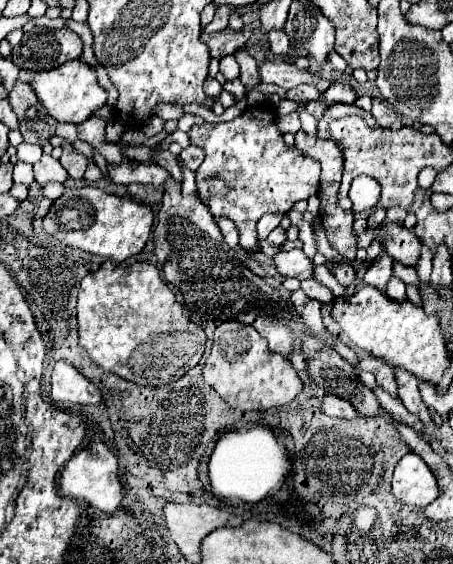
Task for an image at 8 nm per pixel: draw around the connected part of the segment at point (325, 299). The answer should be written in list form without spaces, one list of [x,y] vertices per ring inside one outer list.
[[[304,279],[302,281],[302,291],[310,297],[310,299],[316,299],[320,303],[330,303],[332,301],[332,291],[328,287],[324,287],[322,283],[318,283],[316,279]]]

